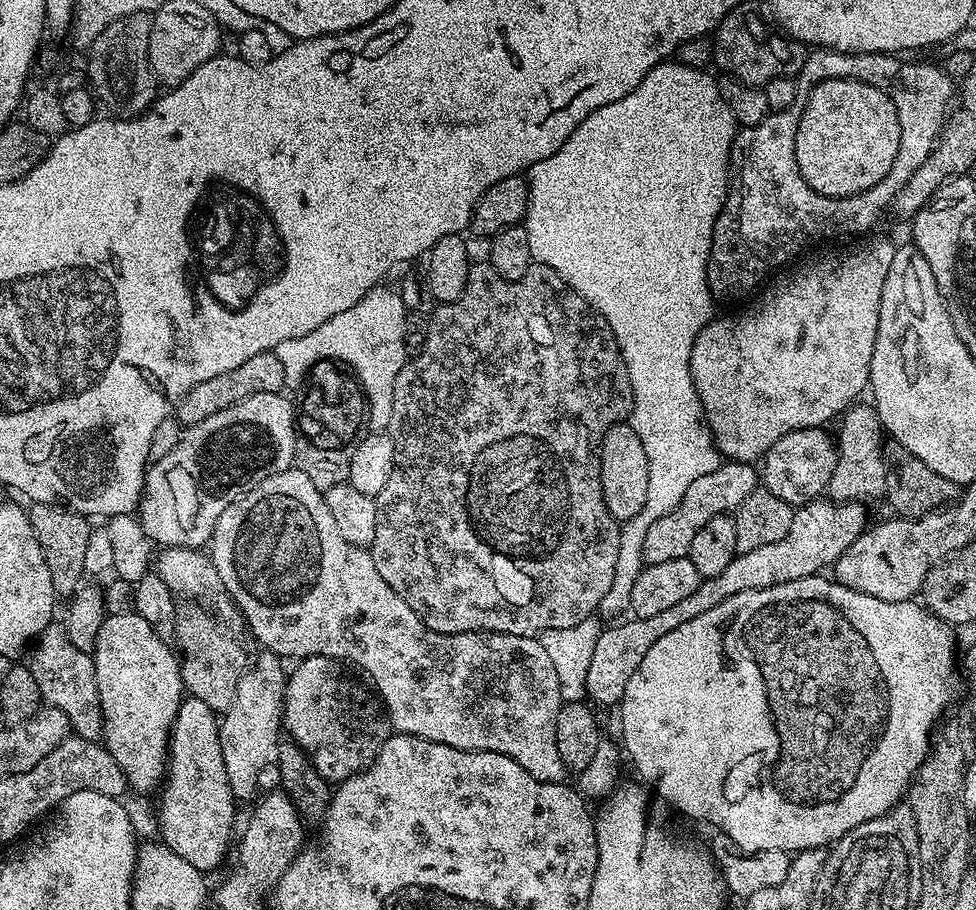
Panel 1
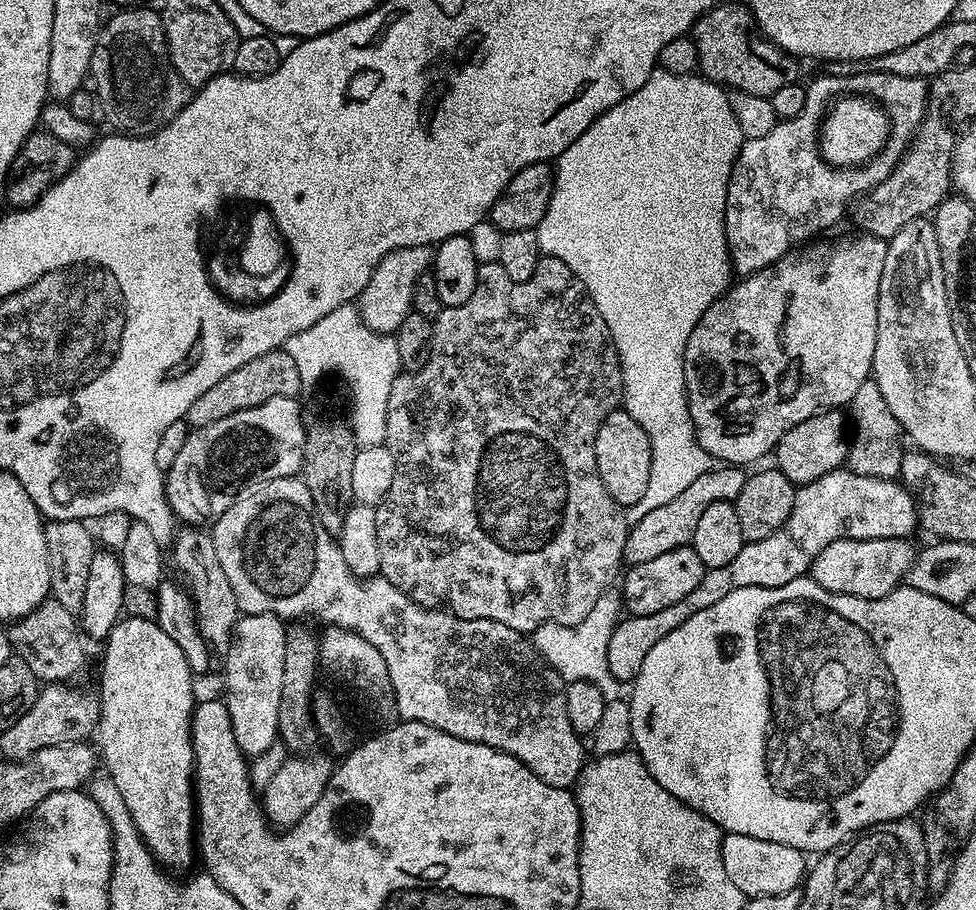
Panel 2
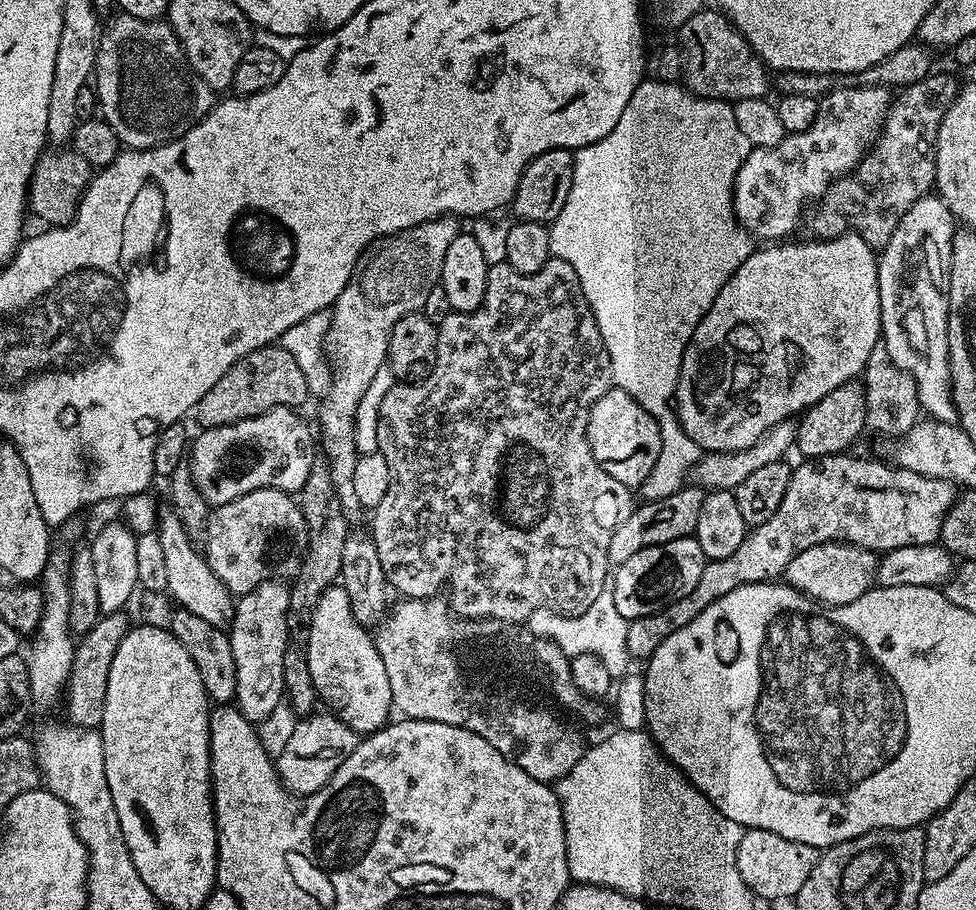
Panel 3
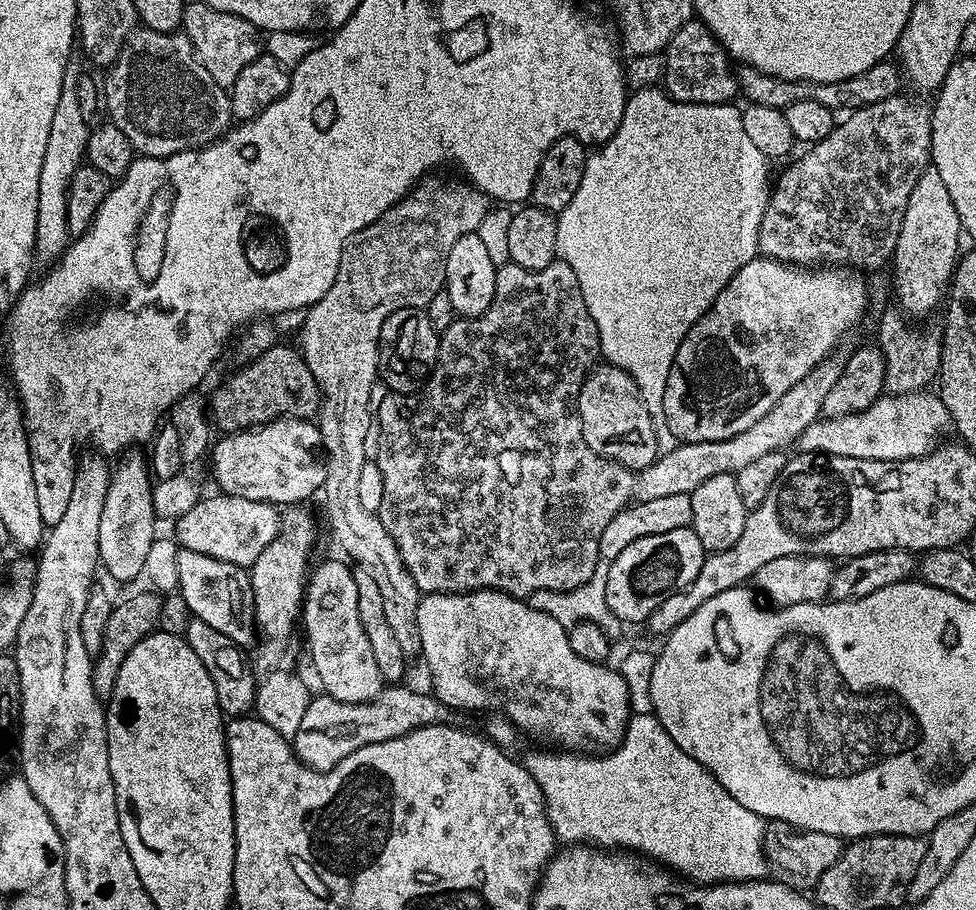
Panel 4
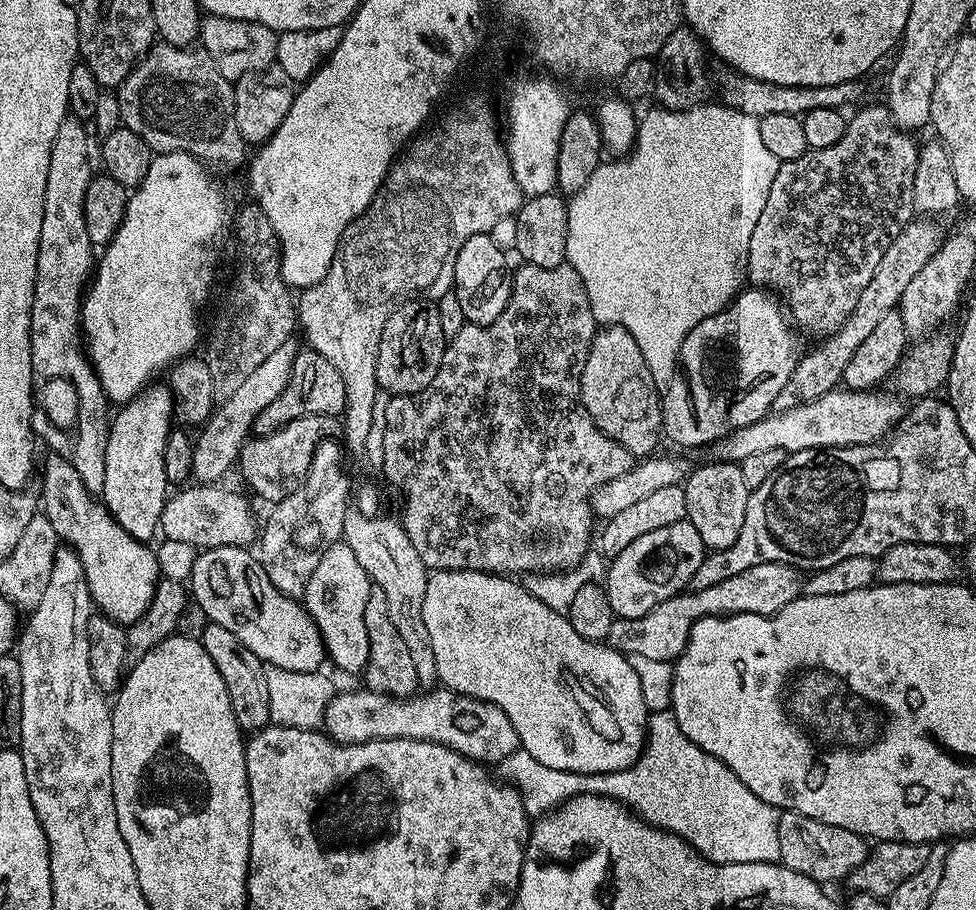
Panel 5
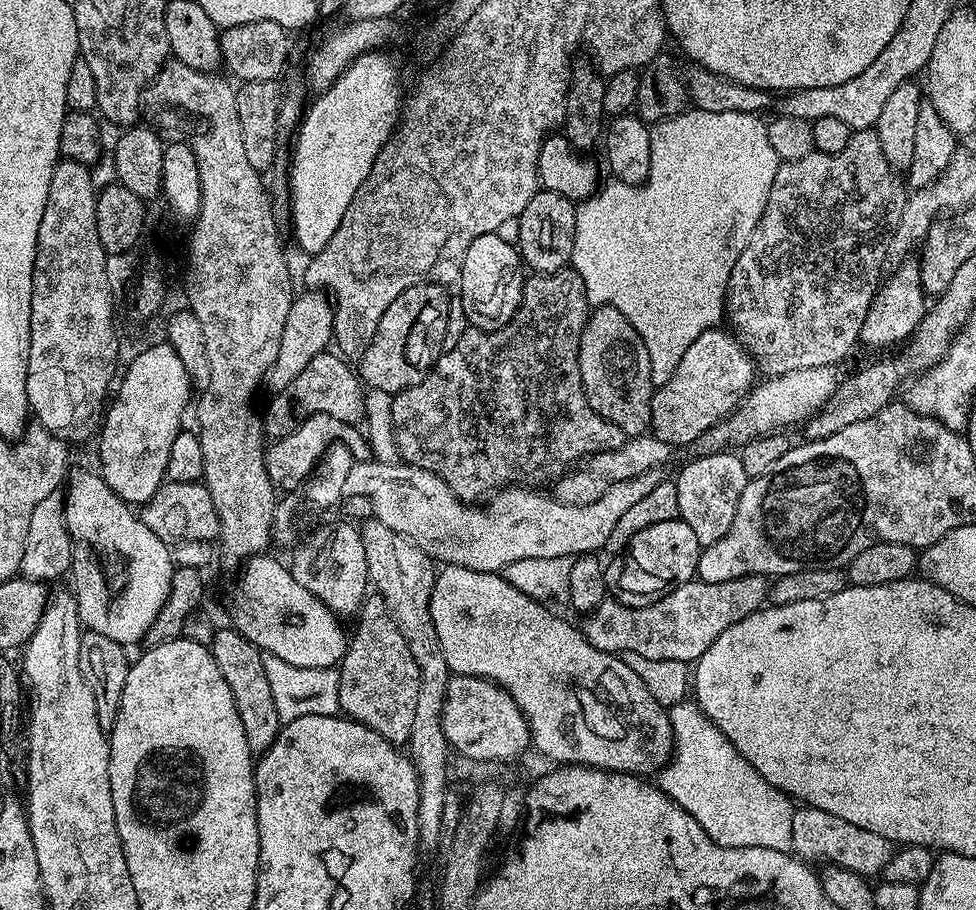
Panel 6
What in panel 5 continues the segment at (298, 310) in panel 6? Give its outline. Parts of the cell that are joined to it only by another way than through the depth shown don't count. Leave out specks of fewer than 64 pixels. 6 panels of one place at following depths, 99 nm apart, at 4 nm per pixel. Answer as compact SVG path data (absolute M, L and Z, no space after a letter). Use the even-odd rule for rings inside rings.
M295 339L282 342L282 346L278 346L278 350L274 350L274 354L270 354L270 358L266 358L266 362L258 366L258 370L253 370L243 380L242 386L238 386L234 394L223 397L213 408L210 418L202 426L201 432L204 433L200 437L198 435L195 437L192 446L194 462L191 479L196 484L219 485L223 481L220 479L231 468L233 471L234 465L240 459L240 451L253 435L252 427L258 414L262 414L262 410L266 410L266 406L270 406L270 402L274 402L274 398L278 398L278 394L286 390L286 382L290 382L290 374L294 370L294 358L298 351L296 343Z

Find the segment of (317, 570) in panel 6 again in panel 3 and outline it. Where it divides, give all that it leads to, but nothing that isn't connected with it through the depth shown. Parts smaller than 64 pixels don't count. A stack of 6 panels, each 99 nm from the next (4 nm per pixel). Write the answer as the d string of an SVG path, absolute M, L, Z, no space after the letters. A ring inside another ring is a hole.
M339 583L331 584L318 598L318 606L314 606L314 618L310 618L308 661L310 678L314 678L317 697L323 703L325 700L332 707L329 709L346 726L350 726L357 734L371 734L389 723L391 716L388 715L393 715L394 709L390 678L386 678L386 666L382 666L373 633L364 628L358 618L354 618L354 610L350 610L350 598Z

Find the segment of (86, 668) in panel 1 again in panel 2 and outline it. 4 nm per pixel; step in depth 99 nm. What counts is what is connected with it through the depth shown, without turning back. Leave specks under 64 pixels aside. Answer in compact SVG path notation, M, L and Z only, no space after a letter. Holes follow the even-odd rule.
M51 598L43 600L33 612L16 620L8 628L8 640L12 644L13 653L20 656L22 662L26 662L26 666L30 666L30 670L34 670L37 680L44 684L63 684L75 681L75 676L83 670L84 663L88 660L88 652L84 649L86 640L82 635L77 617L70 610L66 610L66 606L62 606L62 602Z

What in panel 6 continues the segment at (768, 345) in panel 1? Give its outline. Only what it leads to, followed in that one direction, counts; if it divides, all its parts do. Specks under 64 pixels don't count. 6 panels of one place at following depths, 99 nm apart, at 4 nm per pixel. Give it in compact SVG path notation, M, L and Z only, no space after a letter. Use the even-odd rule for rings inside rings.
M717 326L698 334L694 342L690 342L686 354L682 354L682 362L678 362L678 370L670 374L670 382L659 385L652 393L652 427L651 435L662 438L662 442L673 446L692 445L698 437L706 434L720 420L726 420L740 406L740 401L748 395L753 387L752 372L754 361L748 355L748 349L740 343L731 331L723 332L723 327Z

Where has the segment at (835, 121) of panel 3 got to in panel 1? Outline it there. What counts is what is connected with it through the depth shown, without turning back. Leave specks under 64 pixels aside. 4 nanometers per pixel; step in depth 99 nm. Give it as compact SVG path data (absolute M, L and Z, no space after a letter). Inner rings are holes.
M812 48L802 70L794 77L798 86L798 98L794 98L794 103L786 106L786 110L769 111L768 116L762 118L762 122L749 128L741 127L737 131L732 143L728 199L725 200L724 209L721 210L714 226L712 249L708 261L708 289L713 297L725 296L728 300L736 300L747 292L755 293L773 273L780 270L775 268L782 267L791 256L799 257L801 255L799 252L807 244L816 244L819 240L844 242L847 241L844 240L847 236L858 235L860 227L872 228L879 222L880 211L887 204L889 207L895 201L902 186L906 186L906 182L914 178L914 172L930 158L946 127L950 109L954 104L954 82L944 73L943 67L915 64L908 59L912 58L901 59L899 55L887 52L839 52L833 48ZM827 79L854 79L888 93L894 106L897 107L901 124L901 144L898 146L898 154L888 176L882 178L877 185L870 186L868 191L844 199L815 192L799 172L798 162L795 160L795 135L812 87L826 82Z

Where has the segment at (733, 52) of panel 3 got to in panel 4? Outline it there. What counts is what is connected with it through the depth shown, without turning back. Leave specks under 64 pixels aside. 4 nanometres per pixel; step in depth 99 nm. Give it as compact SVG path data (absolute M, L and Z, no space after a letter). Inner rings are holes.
M693 18L683 24L670 38L664 49L663 91L672 99L687 104L727 104L738 96L738 81L730 59L718 38L699 18Z

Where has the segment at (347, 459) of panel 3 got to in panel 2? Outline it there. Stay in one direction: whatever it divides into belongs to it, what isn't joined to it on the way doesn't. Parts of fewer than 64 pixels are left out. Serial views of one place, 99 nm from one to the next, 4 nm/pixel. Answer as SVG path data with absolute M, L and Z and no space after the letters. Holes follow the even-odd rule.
M422 244L396 248L380 259L374 274L370 274L370 282L366 282L358 297L360 317L362 322L366 322L366 326L370 326L370 330L394 334L398 326L402 326L402 322L412 311L414 290L422 274L431 269L433 255L433 249Z

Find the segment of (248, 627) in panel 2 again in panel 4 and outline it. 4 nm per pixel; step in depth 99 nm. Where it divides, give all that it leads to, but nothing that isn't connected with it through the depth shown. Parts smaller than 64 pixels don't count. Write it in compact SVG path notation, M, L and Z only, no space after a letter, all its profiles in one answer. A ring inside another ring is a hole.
M288 506L283 509L280 518L280 532L262 550L256 561L250 565L250 579L252 581L252 603L254 605L254 619L259 635L262 639L260 644L260 656L266 663L272 664L284 652L288 639L292 636L292 627L297 627L302 616L302 605L304 602L304 590L310 575L310 563L308 559L312 556L312 547L316 544L316 522L304 506Z

